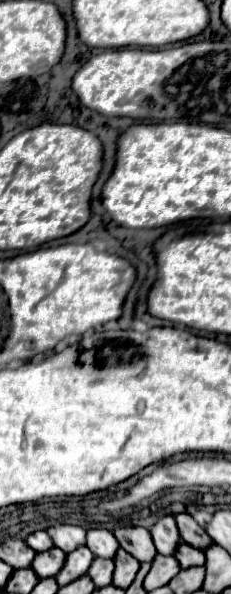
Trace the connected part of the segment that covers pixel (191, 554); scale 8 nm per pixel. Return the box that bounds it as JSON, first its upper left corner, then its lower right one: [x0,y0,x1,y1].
[174,543,204,569]

